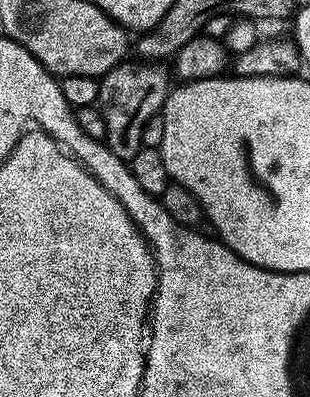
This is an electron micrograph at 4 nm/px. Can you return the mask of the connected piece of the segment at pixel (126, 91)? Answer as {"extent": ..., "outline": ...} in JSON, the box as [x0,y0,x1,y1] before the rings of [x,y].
{"extent":[98,61,170,163],"outline":[[[133,61],[119,62],[113,70],[106,72],[99,79],[98,105],[106,120],[104,142],[108,150],[114,152],[114,156],[127,163],[131,163],[132,157],[144,145],[142,128],[146,128],[146,120],[150,120],[150,116],[161,113],[164,101],[168,99],[170,93],[170,85],[168,86],[170,74],[163,65],[155,61]]]}

